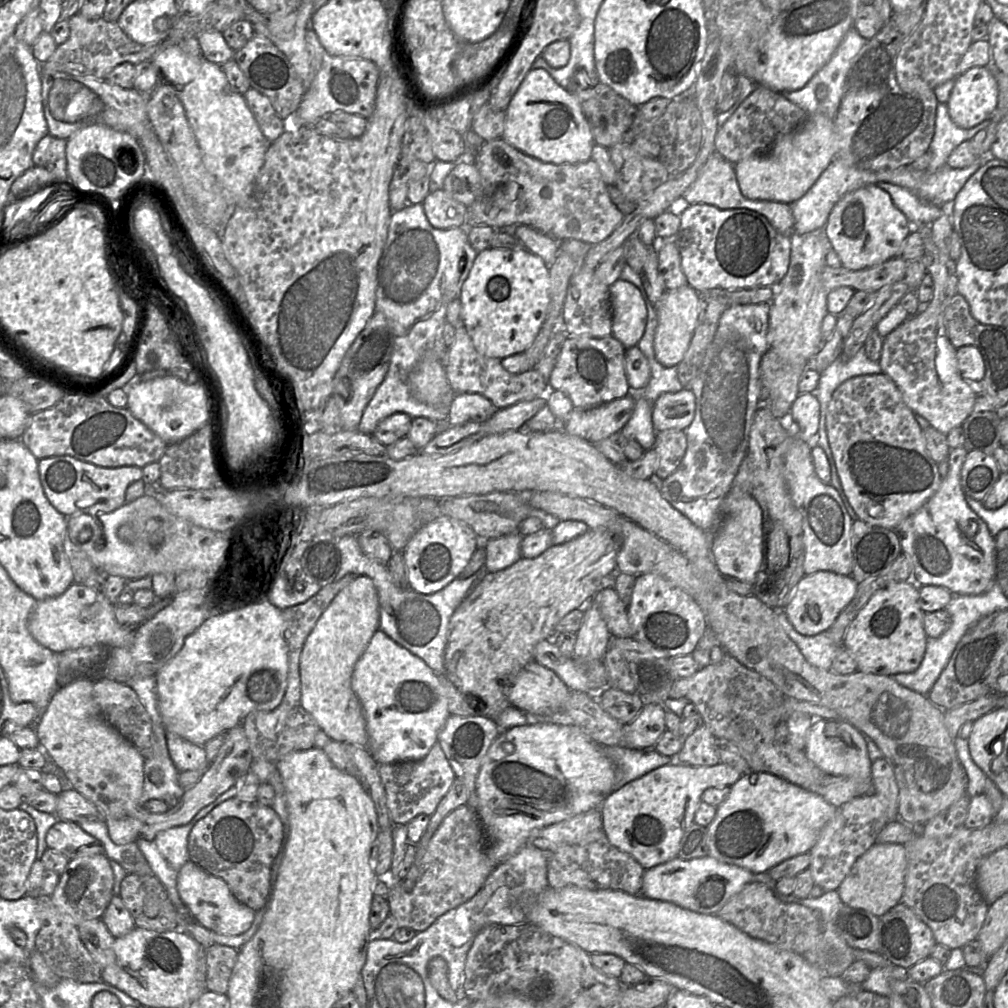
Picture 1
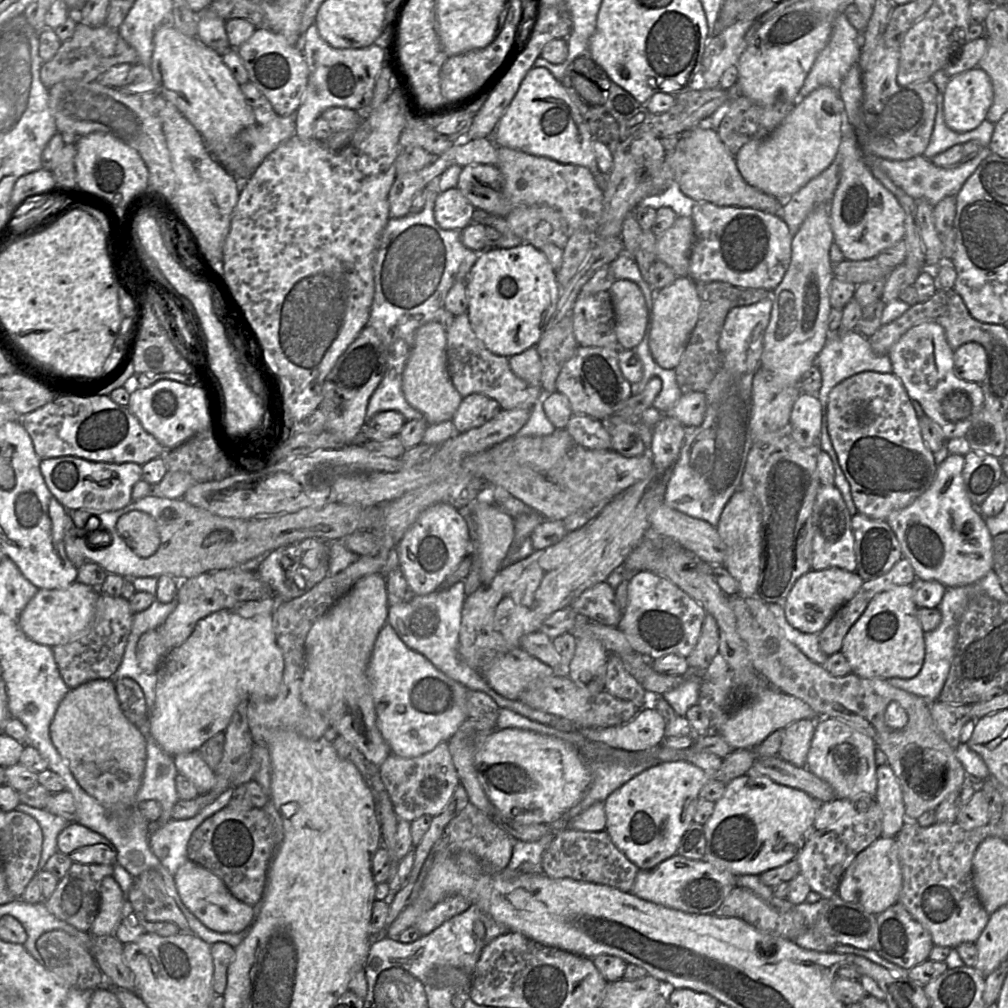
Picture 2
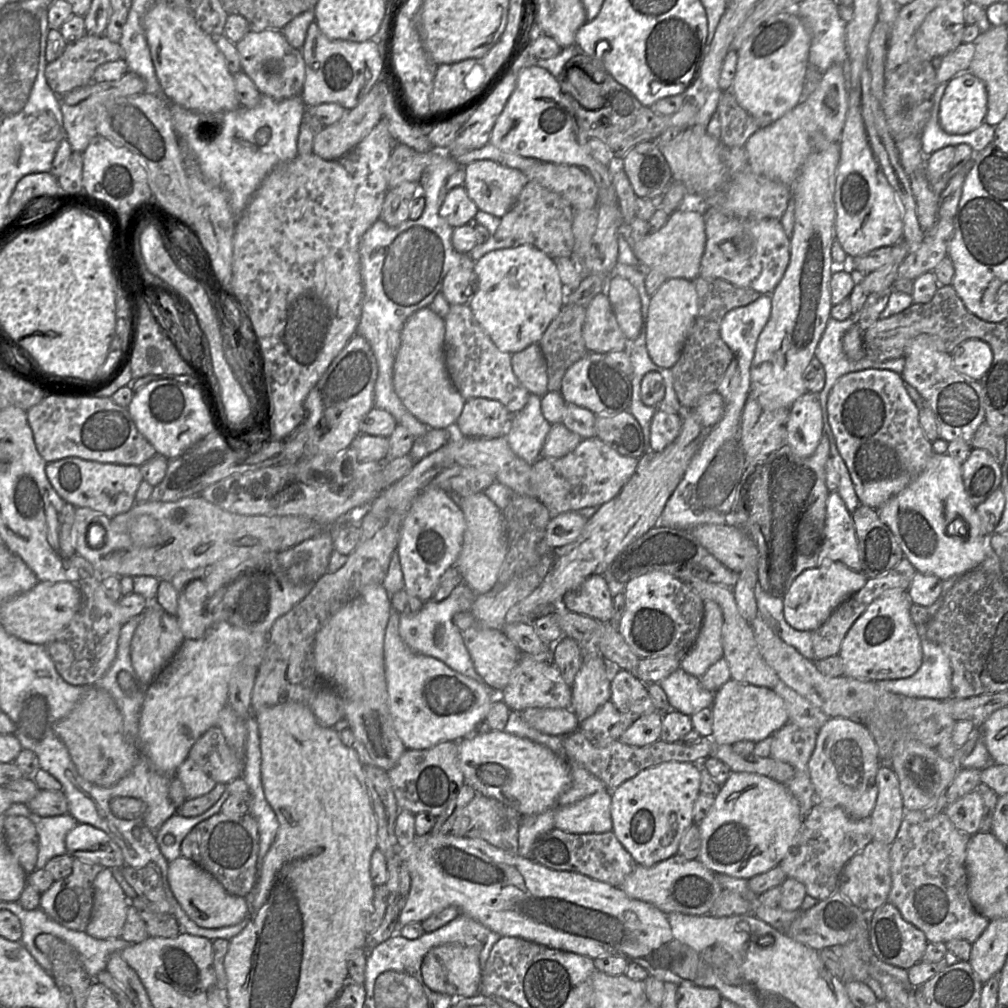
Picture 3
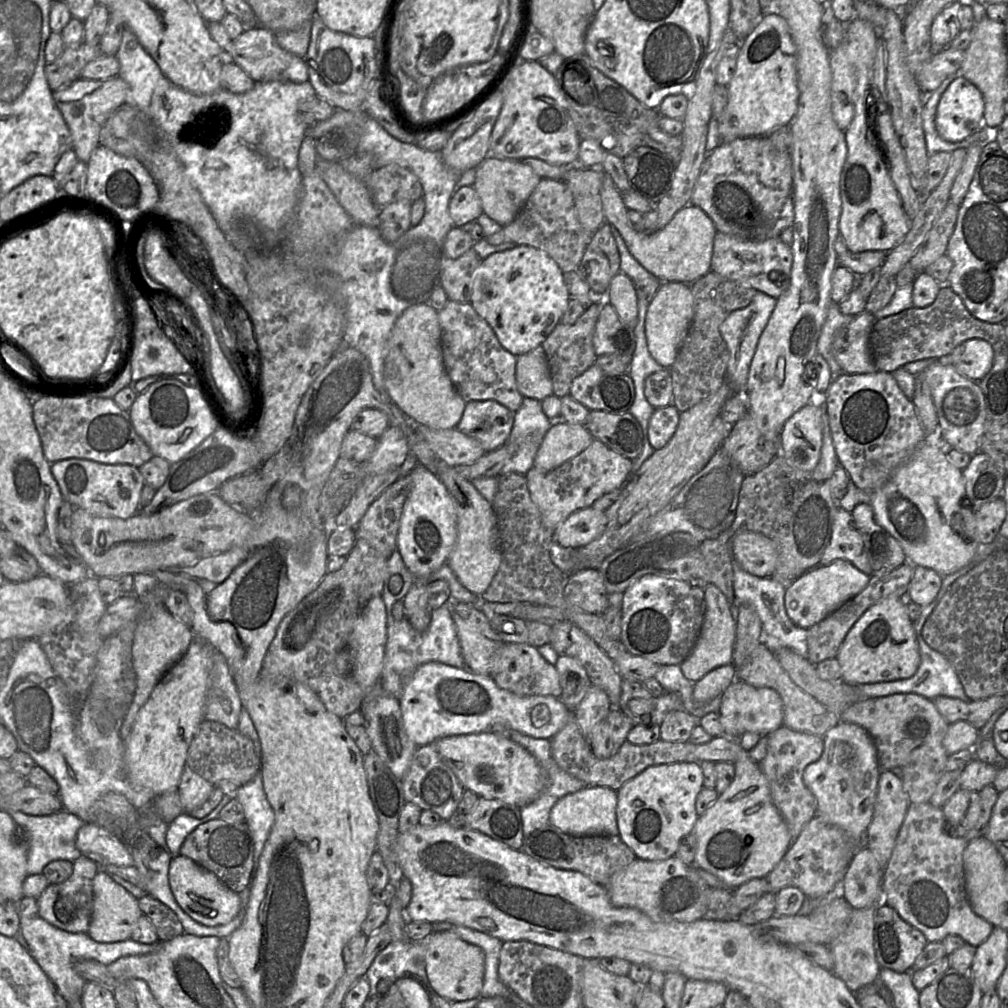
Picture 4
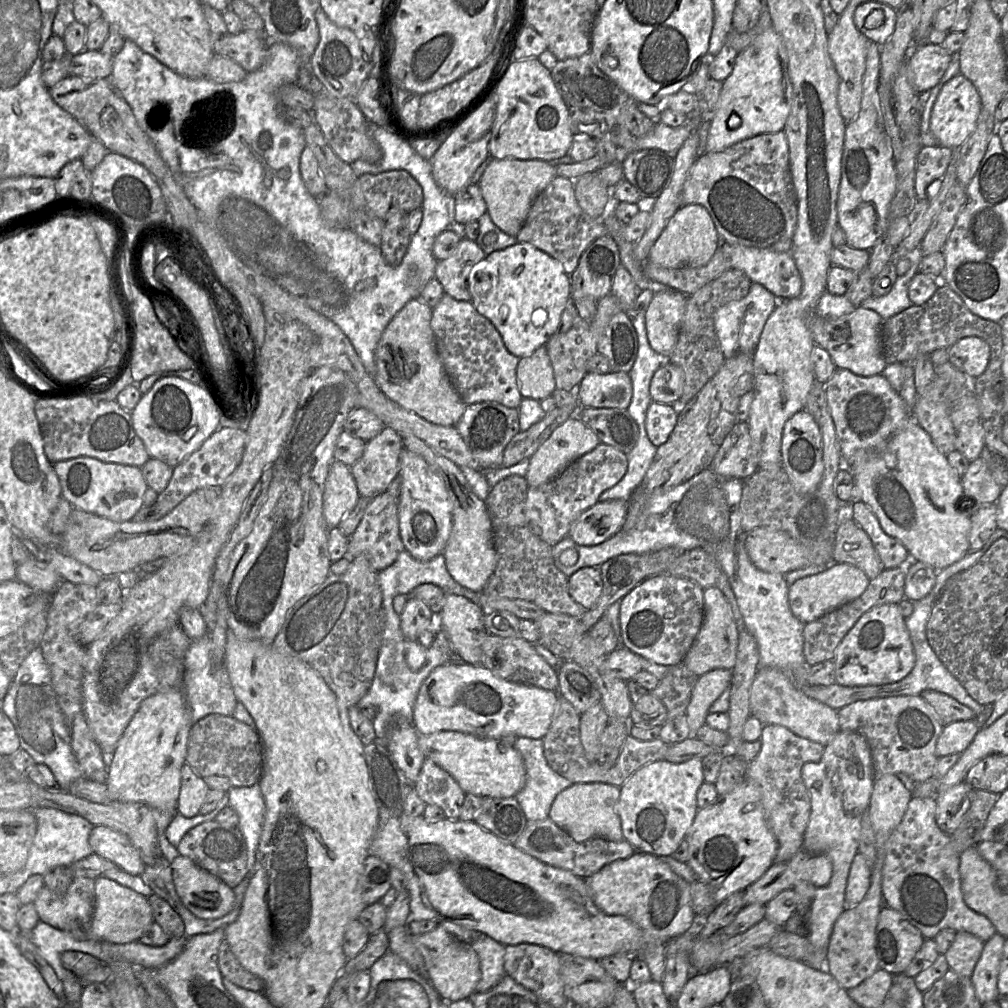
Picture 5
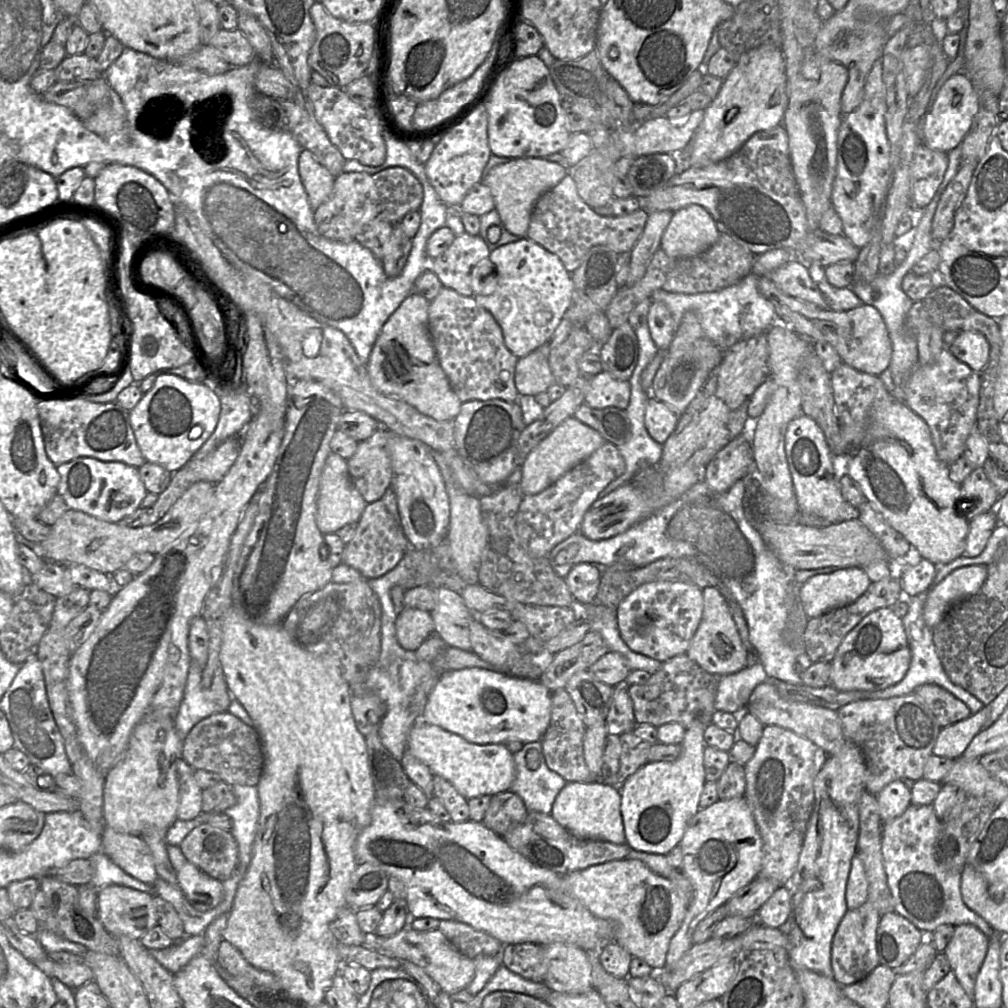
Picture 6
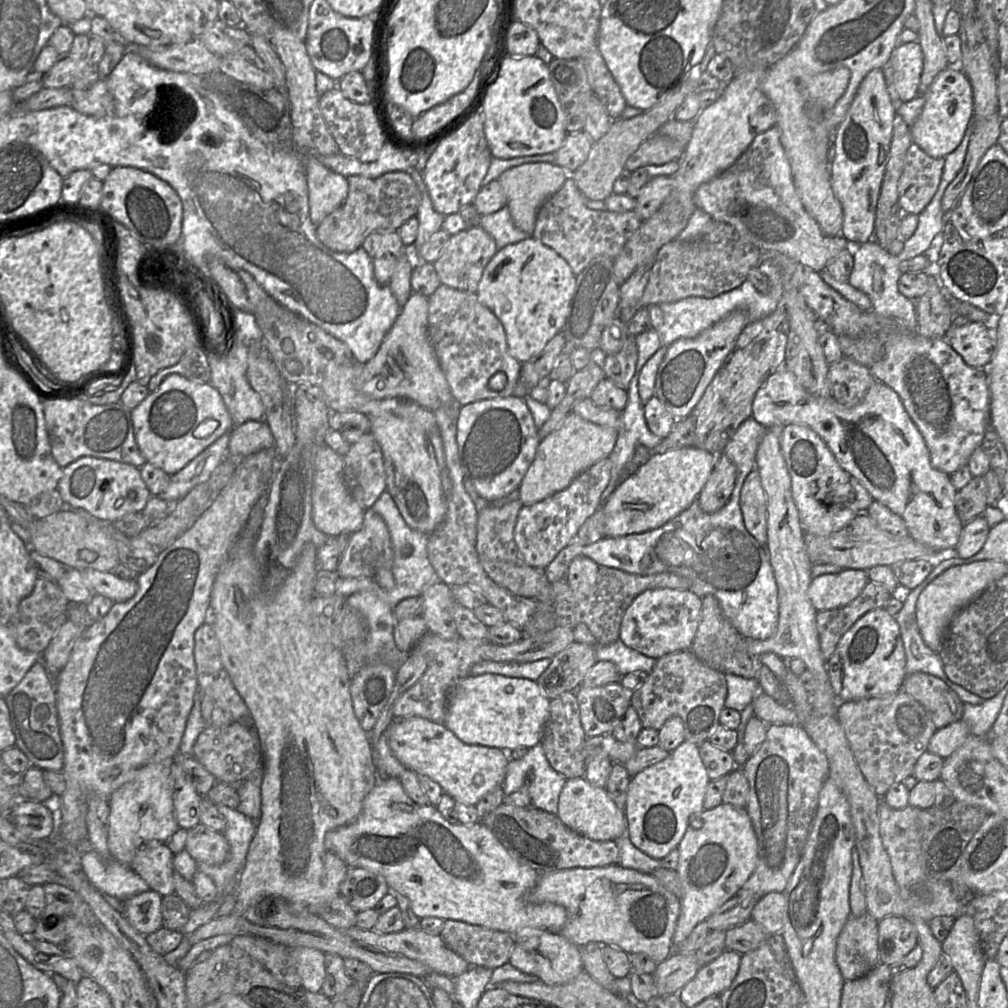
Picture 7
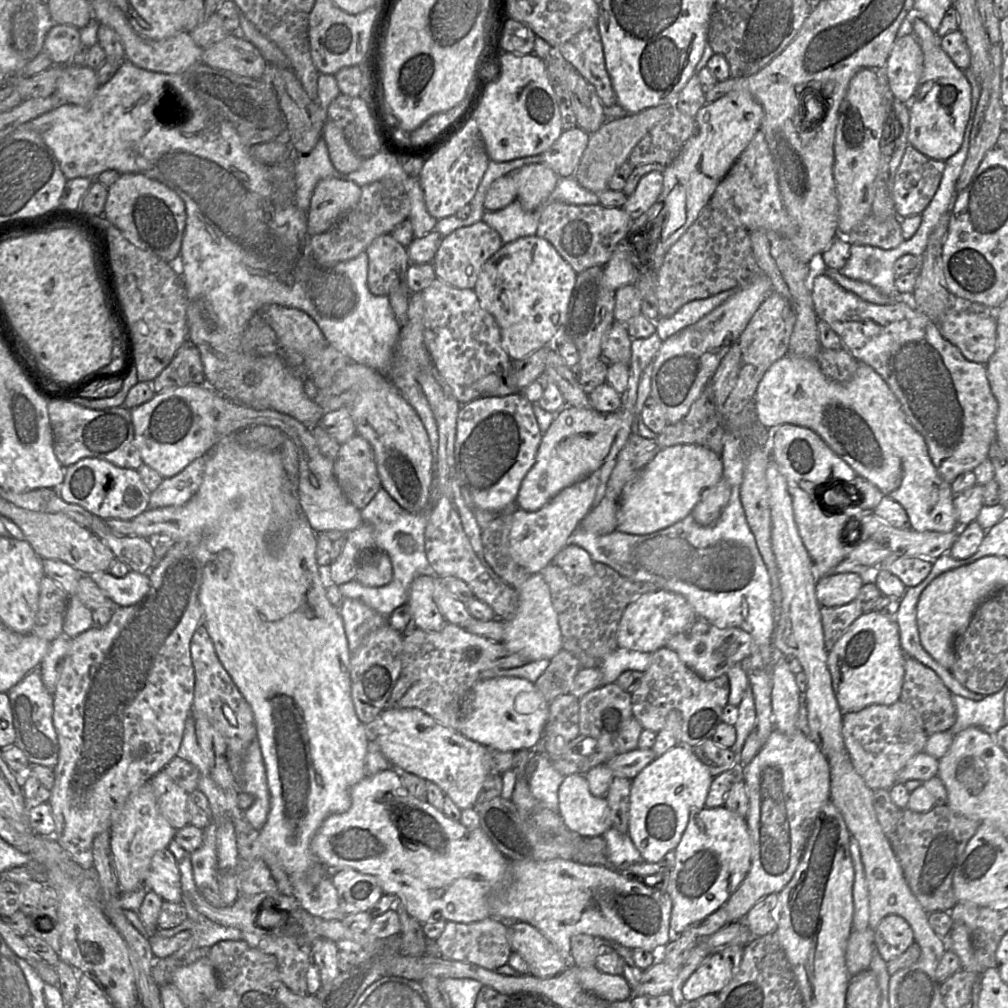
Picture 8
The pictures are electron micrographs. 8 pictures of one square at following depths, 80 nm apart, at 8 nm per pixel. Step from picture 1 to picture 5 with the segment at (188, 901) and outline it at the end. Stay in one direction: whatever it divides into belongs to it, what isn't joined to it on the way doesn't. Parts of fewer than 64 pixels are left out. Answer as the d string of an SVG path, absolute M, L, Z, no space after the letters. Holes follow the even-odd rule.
M179 855L171 863L171 873L175 890L185 907L196 917L215 920L227 915L234 907L235 894L217 876L201 868L190 858Z

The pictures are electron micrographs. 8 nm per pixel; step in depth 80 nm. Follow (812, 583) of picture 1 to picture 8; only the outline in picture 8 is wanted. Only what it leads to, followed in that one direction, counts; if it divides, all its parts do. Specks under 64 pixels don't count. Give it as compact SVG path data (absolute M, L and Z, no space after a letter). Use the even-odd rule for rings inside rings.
M837 573L817 580L815 592L820 607L839 607L853 601L864 585L856 573Z

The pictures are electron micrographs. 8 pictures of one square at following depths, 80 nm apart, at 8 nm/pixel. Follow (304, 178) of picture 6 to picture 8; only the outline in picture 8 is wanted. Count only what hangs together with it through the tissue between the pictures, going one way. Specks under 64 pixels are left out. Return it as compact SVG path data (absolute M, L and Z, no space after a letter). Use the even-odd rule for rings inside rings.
M325 178L316 185L307 215L310 236L329 230L336 221L359 201L361 187L352 181Z

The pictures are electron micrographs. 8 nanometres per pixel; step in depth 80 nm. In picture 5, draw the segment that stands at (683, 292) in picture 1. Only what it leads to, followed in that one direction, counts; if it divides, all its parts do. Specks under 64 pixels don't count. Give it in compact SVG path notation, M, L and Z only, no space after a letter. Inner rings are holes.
M669 289L654 294L645 313L647 338L652 349L669 357L678 338L687 295Z

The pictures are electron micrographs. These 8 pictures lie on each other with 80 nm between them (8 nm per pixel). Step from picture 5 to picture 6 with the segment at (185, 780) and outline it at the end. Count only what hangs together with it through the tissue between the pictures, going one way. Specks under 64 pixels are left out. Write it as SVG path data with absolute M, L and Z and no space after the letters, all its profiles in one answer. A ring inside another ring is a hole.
M181 756L176 761L176 771L179 780L179 805L177 817L181 820L193 820L202 811L203 789L194 777L194 769Z

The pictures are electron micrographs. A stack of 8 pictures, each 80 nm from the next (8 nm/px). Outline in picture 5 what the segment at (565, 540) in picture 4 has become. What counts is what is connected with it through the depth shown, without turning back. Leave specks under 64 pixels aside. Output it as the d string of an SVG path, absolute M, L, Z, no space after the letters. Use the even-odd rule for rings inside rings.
M626 500L598 501L573 521L568 537L579 545L597 545L621 529L627 510Z

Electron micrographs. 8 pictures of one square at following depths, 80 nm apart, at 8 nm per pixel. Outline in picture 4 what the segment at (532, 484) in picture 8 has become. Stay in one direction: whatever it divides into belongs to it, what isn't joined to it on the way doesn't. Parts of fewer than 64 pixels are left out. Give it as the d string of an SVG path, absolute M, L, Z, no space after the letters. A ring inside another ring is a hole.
M554 421L536 453L533 467L553 470L584 451L593 440L585 425Z

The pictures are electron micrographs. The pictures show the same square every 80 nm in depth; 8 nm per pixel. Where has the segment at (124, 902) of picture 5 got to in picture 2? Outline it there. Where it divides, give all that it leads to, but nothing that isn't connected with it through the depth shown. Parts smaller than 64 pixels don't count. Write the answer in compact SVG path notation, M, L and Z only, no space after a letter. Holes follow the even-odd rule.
M106 876L100 885L100 902L96 918L89 930L92 936L114 935L122 917L125 896L113 876Z

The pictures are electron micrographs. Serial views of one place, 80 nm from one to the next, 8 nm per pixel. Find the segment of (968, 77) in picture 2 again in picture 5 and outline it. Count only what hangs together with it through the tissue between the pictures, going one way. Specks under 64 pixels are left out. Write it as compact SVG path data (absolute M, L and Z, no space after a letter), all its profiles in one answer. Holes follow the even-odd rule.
M959 73L948 80L941 88L932 108L930 128L939 146L955 150L973 134L981 116L982 103L975 85Z

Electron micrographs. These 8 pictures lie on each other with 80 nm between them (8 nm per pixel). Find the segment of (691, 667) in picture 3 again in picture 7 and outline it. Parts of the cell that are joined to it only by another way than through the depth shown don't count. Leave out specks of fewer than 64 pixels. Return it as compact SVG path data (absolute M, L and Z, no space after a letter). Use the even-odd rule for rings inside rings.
M714 595L702 597L701 618L694 636L691 652L710 668L757 679L757 662L745 649L745 637L724 616L720 603Z

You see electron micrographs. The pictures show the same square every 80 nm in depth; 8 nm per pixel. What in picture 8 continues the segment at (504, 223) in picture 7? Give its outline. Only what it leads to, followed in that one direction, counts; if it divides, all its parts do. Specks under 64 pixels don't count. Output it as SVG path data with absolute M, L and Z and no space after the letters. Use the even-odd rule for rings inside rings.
M519 200L513 201L498 211L485 211L482 221L495 229L503 244L520 237L536 235L540 218L540 209L525 211Z

